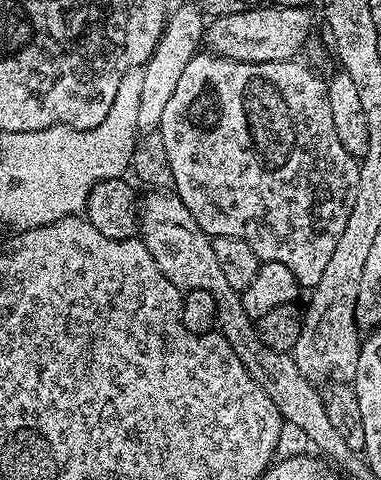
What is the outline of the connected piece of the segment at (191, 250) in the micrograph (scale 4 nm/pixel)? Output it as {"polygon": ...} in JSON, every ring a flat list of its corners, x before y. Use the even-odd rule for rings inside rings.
{"polygon":[[150,190,146,195,146,199,144,196,139,203,139,238,151,257,155,257,155,265,159,265,163,277,180,287,182,292,203,289,211,293,217,306,216,330,227,341,227,345,235,349,235,357,243,361,247,373,251,373,263,393,275,401,275,409,279,409,282,420,300,427,307,434,310,444,315,449,317,447,322,456,327,455,334,462,332,464,349,463,349,457,354,457,358,452,347,445,331,424,322,392,300,372,292,354,276,351,262,343,255,320,247,313,247,309,243,309,241,292,231,289,227,277,223,277,223,268,215,258,213,239,201,228,199,221,191,217,191,209,187,209,187,205,183,205,175,193]]}

